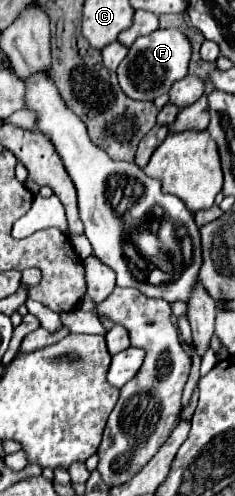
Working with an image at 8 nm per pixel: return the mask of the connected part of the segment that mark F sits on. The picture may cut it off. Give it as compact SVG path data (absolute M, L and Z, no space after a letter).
M159 28L157 32L151 32L147 36L137 38L135 44L129 48L129 54L127 54L127 48L117 40L113 44L107 44L101 50L101 54L103 54L103 64L109 70L117 70L119 86L129 98L133 98L133 100L155 100L157 96L167 94L169 88L187 74L189 60L191 60L191 44L181 30Z

